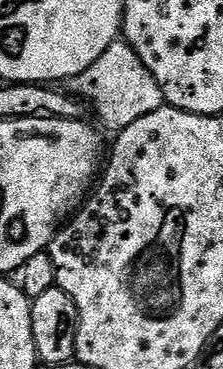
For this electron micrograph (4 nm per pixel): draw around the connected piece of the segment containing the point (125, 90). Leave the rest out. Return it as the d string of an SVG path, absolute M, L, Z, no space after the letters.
M125 41L108 45L95 63L69 80L68 87L73 94L86 100L93 114L95 111L102 118L101 126L111 127L114 133L123 131L132 125L132 121L140 121L140 117L148 117L148 113L156 113L156 109L164 106L156 77L148 73L148 65L144 65L138 52Z

